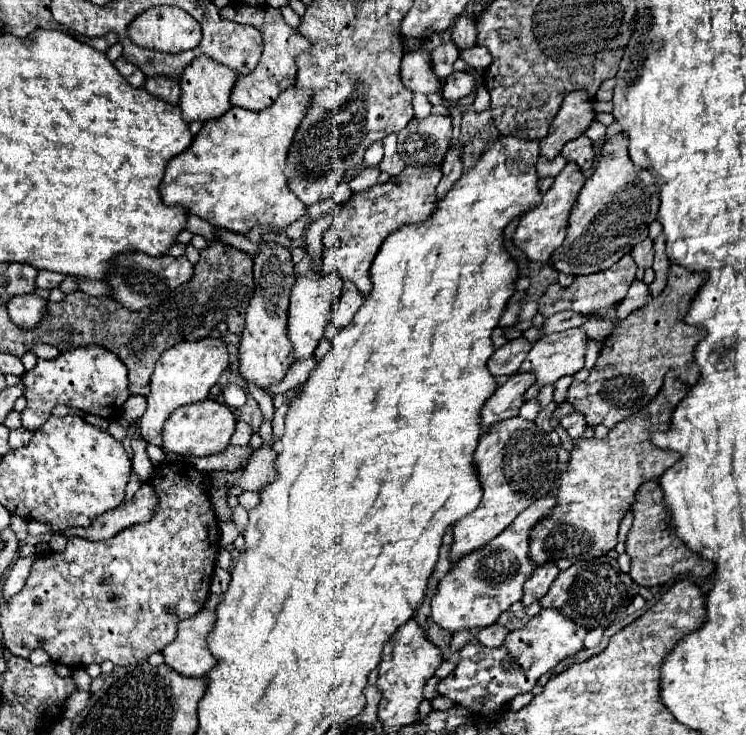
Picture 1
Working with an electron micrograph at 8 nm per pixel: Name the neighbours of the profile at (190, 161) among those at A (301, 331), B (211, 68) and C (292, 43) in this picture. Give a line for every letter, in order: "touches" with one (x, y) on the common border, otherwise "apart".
A: apart
B: touches (220, 116)
C: touches (266, 106)

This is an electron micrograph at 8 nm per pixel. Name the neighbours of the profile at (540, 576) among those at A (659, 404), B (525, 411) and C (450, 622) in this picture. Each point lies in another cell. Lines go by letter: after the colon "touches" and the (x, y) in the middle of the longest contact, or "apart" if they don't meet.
A: touches (549, 562)
B: apart
C: touches (524, 582)

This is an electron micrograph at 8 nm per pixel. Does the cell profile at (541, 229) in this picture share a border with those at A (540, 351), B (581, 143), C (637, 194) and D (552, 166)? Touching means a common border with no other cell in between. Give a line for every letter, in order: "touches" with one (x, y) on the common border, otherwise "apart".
A: apart
B: touches (575, 164)
C: touches (567, 220)
D: touches (560, 170)

